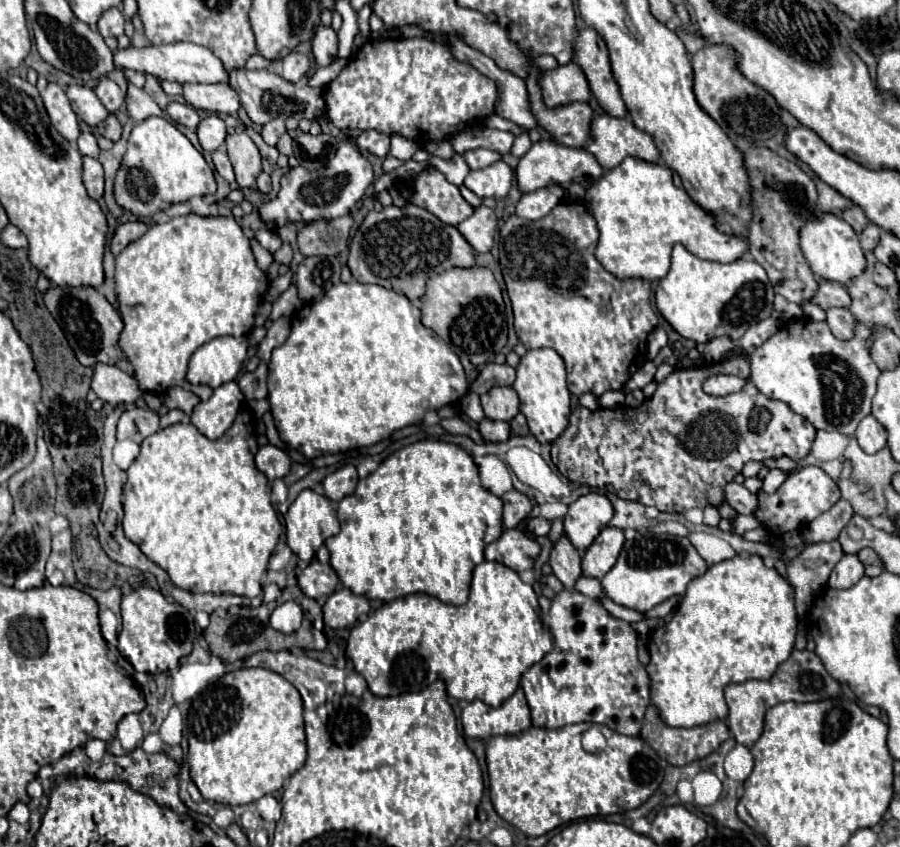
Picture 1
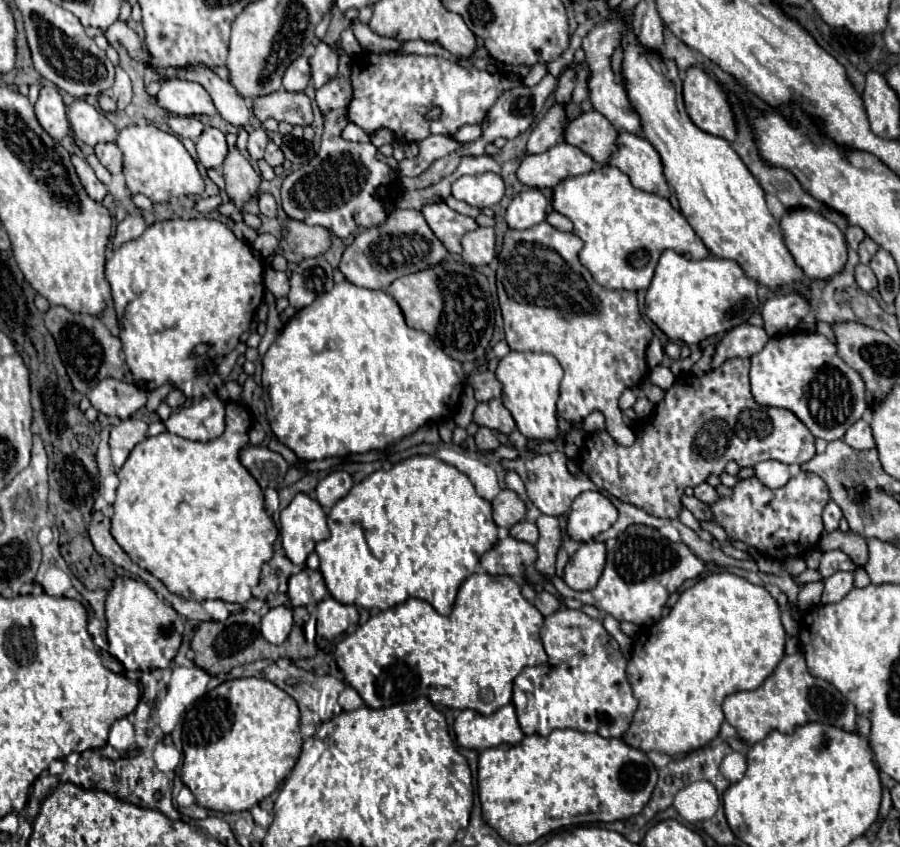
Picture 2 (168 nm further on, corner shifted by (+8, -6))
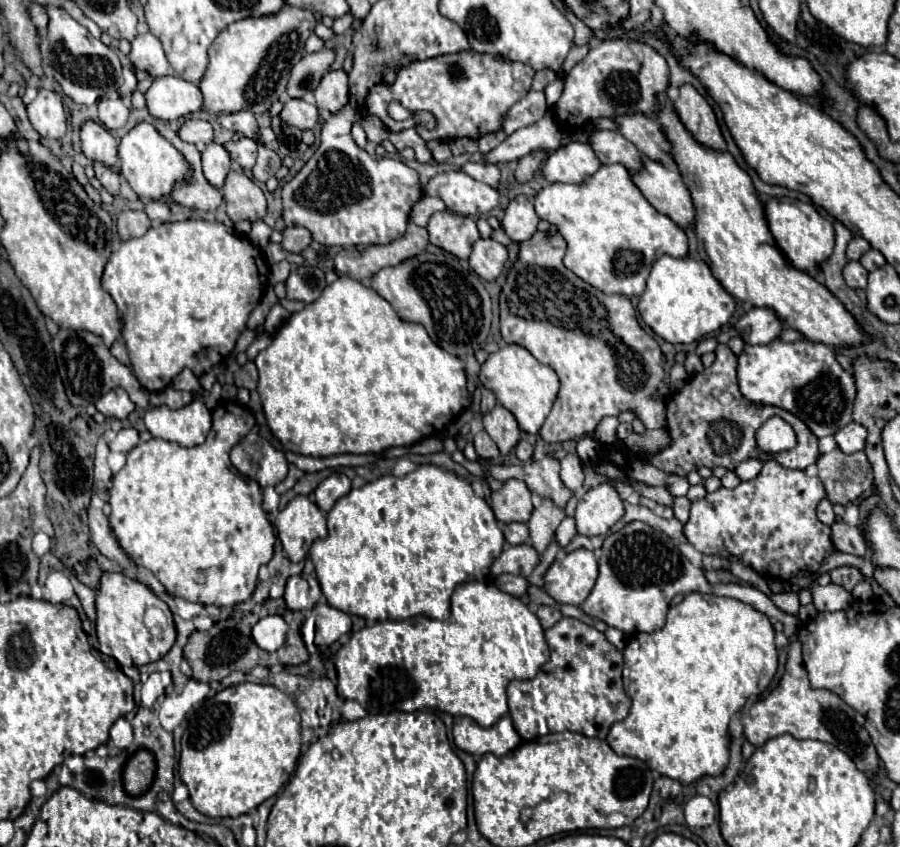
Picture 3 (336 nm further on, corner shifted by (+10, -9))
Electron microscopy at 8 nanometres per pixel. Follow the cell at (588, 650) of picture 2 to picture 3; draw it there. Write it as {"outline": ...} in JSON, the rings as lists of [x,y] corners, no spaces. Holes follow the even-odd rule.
{"outline":[[[562,618],[546,632],[550,662],[535,678],[508,684],[508,715],[524,741],[550,732],[578,732],[604,740],[612,722],[626,718],[630,698],[622,686],[622,654],[610,646],[606,636],[580,620]]]}

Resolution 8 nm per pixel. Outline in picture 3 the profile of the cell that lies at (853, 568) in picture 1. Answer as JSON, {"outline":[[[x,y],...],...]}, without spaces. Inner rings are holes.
{"outline":[[[812,582],[808,586],[808,590],[812,592],[812,602],[820,612],[836,612],[836,610],[848,610],[850,604],[854,602],[852,594],[846,592],[842,586],[836,584],[828,584],[828,586],[820,586],[818,582]]]}

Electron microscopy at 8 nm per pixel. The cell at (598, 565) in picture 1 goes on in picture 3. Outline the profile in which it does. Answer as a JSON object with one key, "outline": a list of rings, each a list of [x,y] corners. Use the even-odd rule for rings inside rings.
{"outline":[[[574,550],[550,564],[544,574],[544,592],[560,604],[580,606],[598,578],[598,562],[590,550]]]}

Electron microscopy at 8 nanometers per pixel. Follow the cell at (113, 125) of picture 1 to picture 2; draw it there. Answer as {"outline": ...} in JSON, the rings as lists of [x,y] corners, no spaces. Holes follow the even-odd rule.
{"outline":[[[98,143],[94,147],[100,163],[114,175],[114,173],[120,173],[122,169],[122,151],[118,149],[116,143]]]}

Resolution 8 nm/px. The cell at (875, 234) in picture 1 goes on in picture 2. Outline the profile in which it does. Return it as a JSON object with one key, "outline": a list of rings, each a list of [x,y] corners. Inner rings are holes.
{"outline":[[[864,237],[864,241],[860,243],[860,247],[858,247],[858,255],[860,255],[860,263],[868,263],[870,261],[870,257],[876,253],[876,249],[878,249],[878,245],[870,239],[870,237]]]}

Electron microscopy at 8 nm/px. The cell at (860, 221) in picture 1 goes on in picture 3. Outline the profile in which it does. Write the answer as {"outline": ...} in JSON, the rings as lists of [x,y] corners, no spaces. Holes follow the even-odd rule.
{"outline":[[[854,238],[850,244],[848,244],[848,250],[846,250],[846,256],[848,260],[858,260],[864,252],[870,250],[870,244],[864,240],[864,238]]]}

